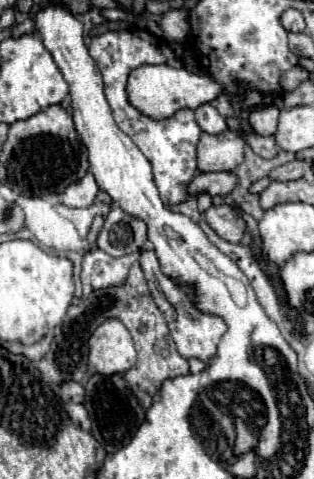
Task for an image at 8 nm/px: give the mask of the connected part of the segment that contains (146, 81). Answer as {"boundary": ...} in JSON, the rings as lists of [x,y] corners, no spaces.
{"boundary":[[[141,65],[131,71],[127,81],[129,103],[155,121],[167,119],[179,109],[197,109],[201,103],[209,103],[219,93],[223,93],[223,87],[209,75],[195,75],[187,69],[175,69],[169,65]]]}

